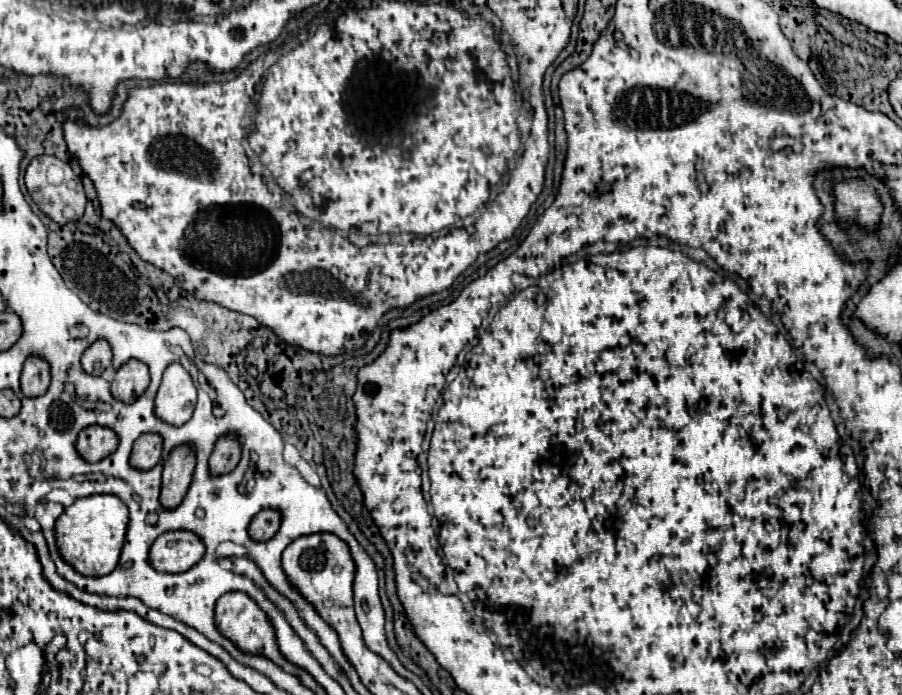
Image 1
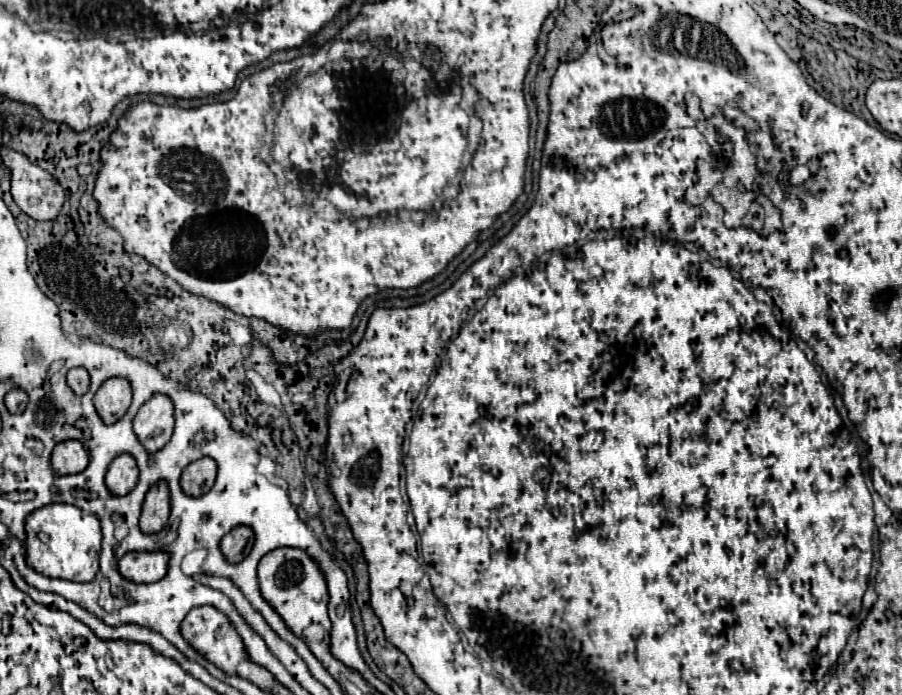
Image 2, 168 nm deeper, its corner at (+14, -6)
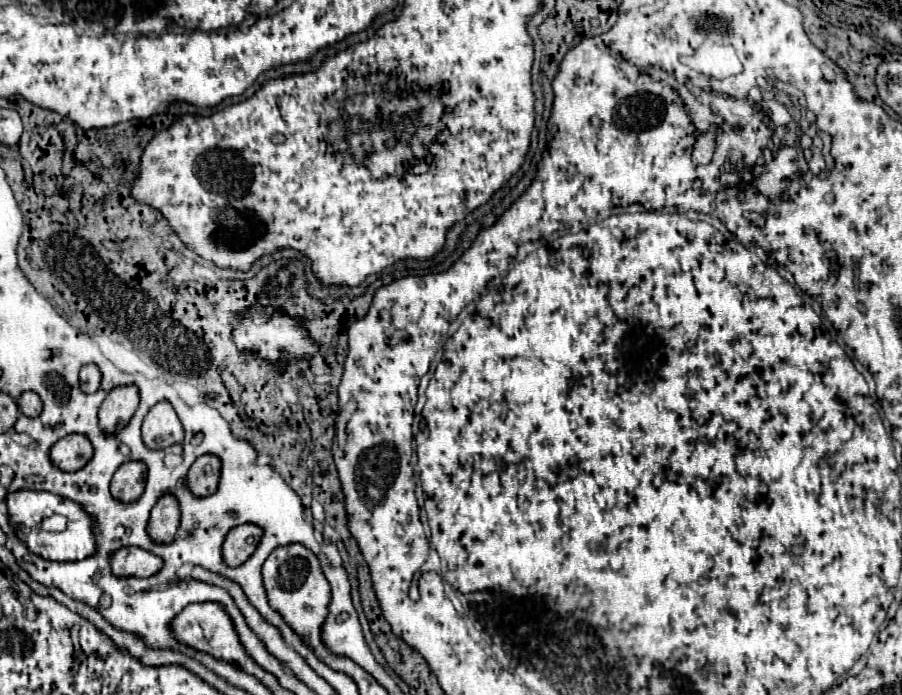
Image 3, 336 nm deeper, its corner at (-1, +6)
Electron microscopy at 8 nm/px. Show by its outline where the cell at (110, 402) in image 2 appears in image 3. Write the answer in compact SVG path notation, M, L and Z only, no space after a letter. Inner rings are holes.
M118 386L110 390L106 400L98 410L98 424L106 436L120 432L132 418L138 408L138 390L136 386Z

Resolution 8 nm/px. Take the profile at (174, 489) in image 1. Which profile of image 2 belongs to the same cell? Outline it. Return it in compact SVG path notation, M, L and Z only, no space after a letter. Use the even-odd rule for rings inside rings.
M167 482L153 484L143 502L143 512L139 520L141 530L145 534L155 534L163 530L169 518L169 506L171 506L171 492Z

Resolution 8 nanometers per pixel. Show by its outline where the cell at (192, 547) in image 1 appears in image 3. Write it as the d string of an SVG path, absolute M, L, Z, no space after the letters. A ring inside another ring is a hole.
M128 546L120 548L110 556L110 568L112 574L118 578L148 578L160 570L162 562L154 554L148 554L146 550Z

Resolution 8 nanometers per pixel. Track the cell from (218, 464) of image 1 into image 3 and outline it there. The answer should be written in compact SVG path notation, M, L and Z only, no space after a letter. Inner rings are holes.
M206 454L206 456L200 456L190 466L186 476L186 486L194 496L204 498L216 492L218 478L220 478L220 460L212 454Z

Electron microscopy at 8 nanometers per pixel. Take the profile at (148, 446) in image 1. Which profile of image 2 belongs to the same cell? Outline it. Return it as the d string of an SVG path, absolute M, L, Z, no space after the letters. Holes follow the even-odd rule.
M119 454L119 456L109 464L105 482L107 482L107 486L109 486L109 490L111 490L113 494L119 494L119 496L121 496L121 494L127 494L129 490L135 488L137 478L139 478L137 460L135 460L131 454Z

